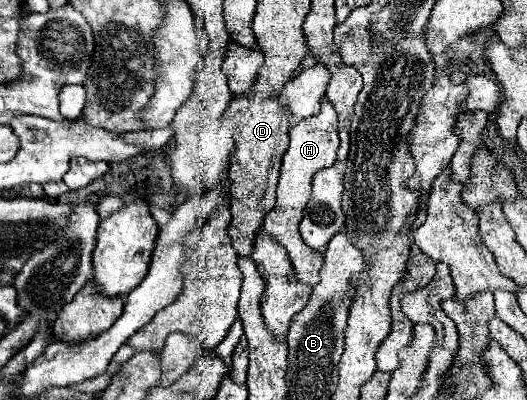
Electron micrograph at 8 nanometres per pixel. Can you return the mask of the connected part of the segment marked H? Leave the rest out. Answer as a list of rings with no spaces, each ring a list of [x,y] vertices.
[[[323,101],[319,115],[299,121],[289,131],[289,147],[283,155],[281,175],[279,175],[279,185],[277,185],[277,203],[275,203],[273,211],[269,211],[265,215],[265,221],[261,227],[275,243],[279,243],[287,251],[289,261],[295,271],[295,279],[303,285],[319,283],[319,269],[323,267],[323,253],[309,251],[309,247],[303,243],[303,239],[299,235],[299,223],[301,223],[305,205],[311,197],[315,173],[331,167],[337,161],[337,155],[335,155],[337,149],[339,149],[337,113],[329,101]]]

